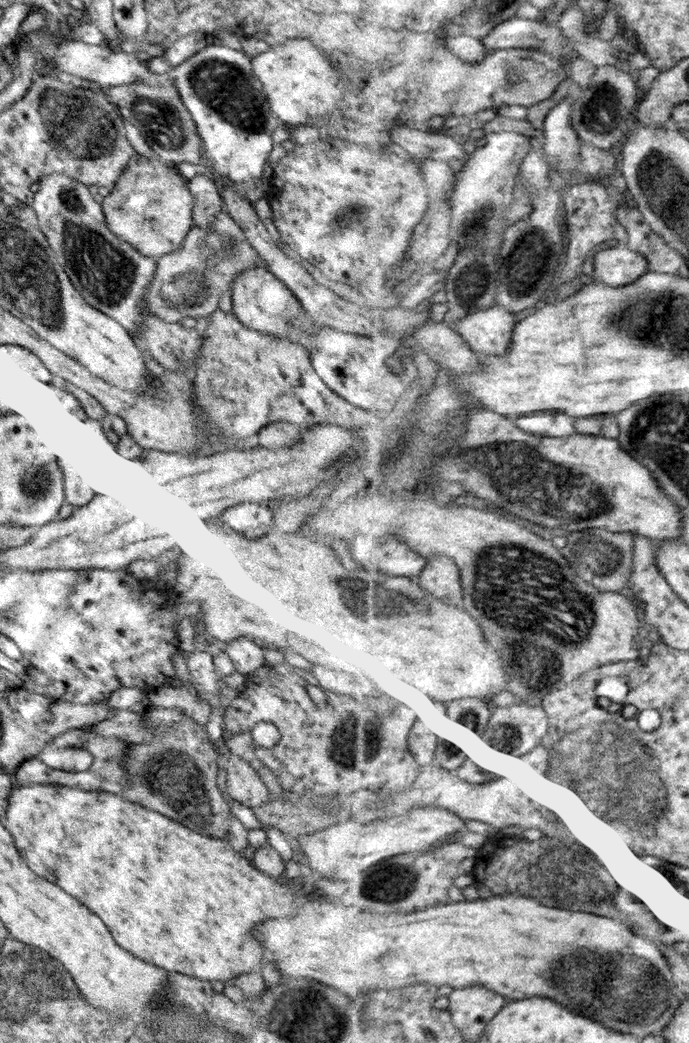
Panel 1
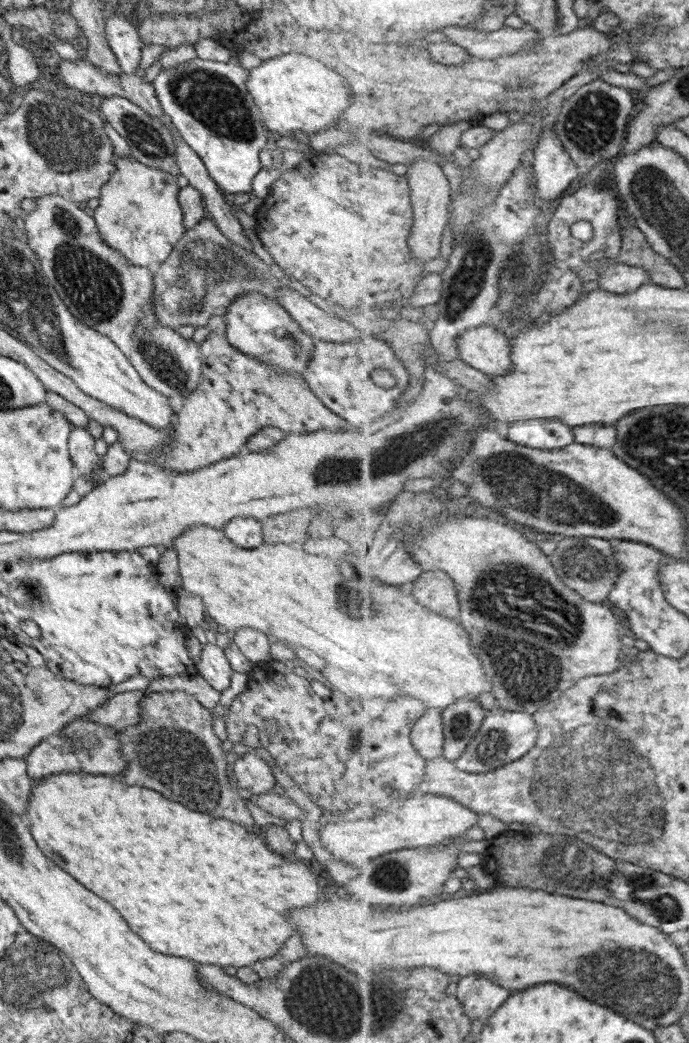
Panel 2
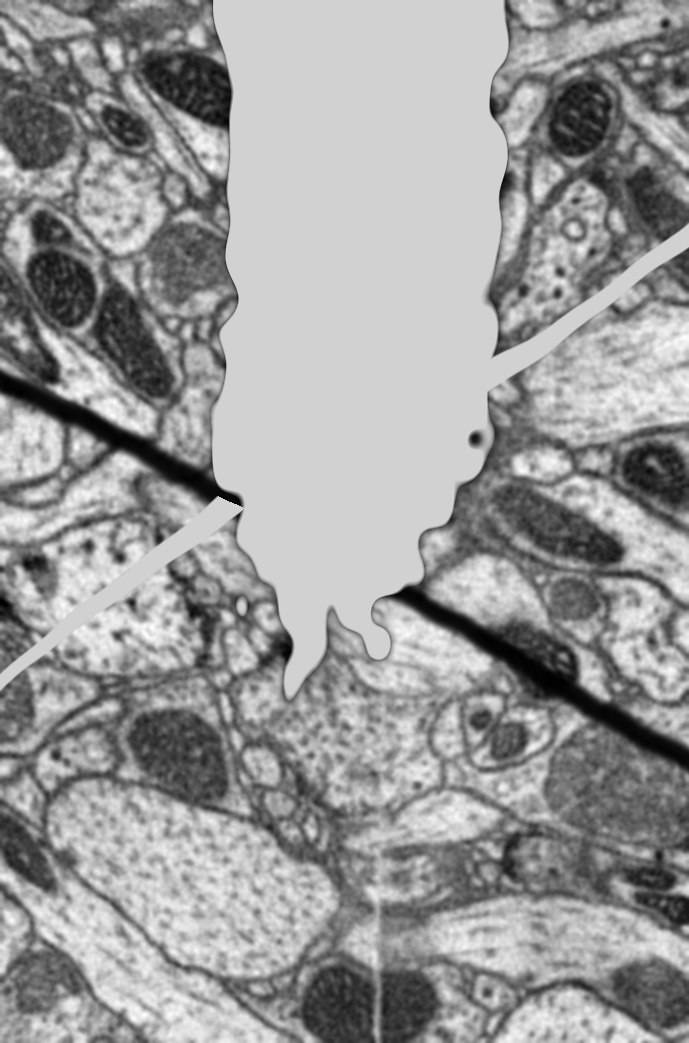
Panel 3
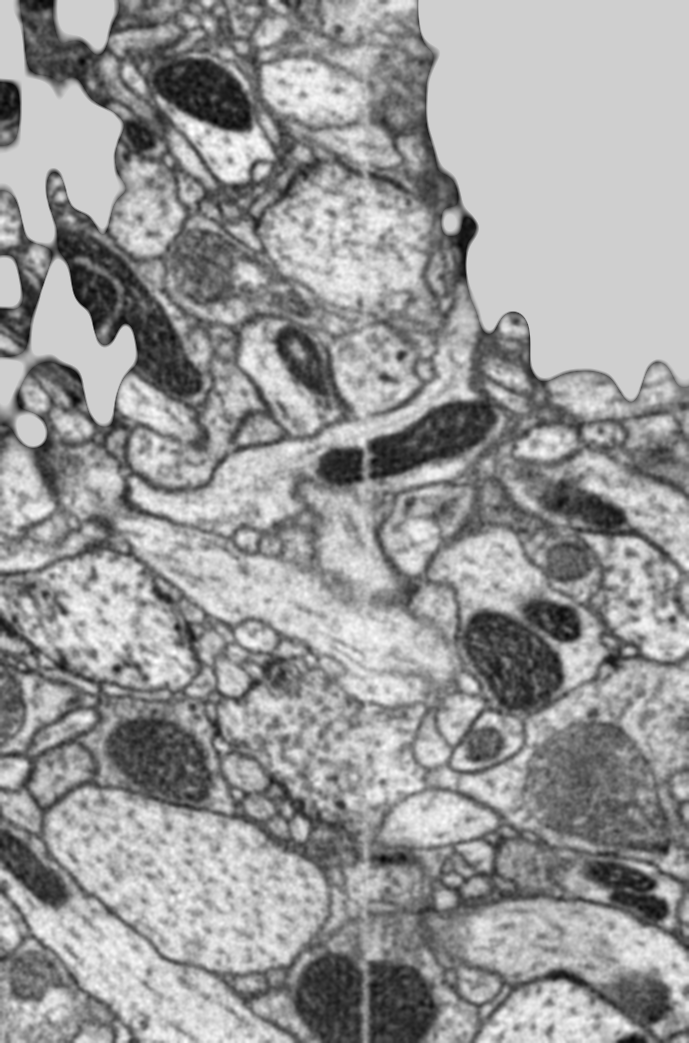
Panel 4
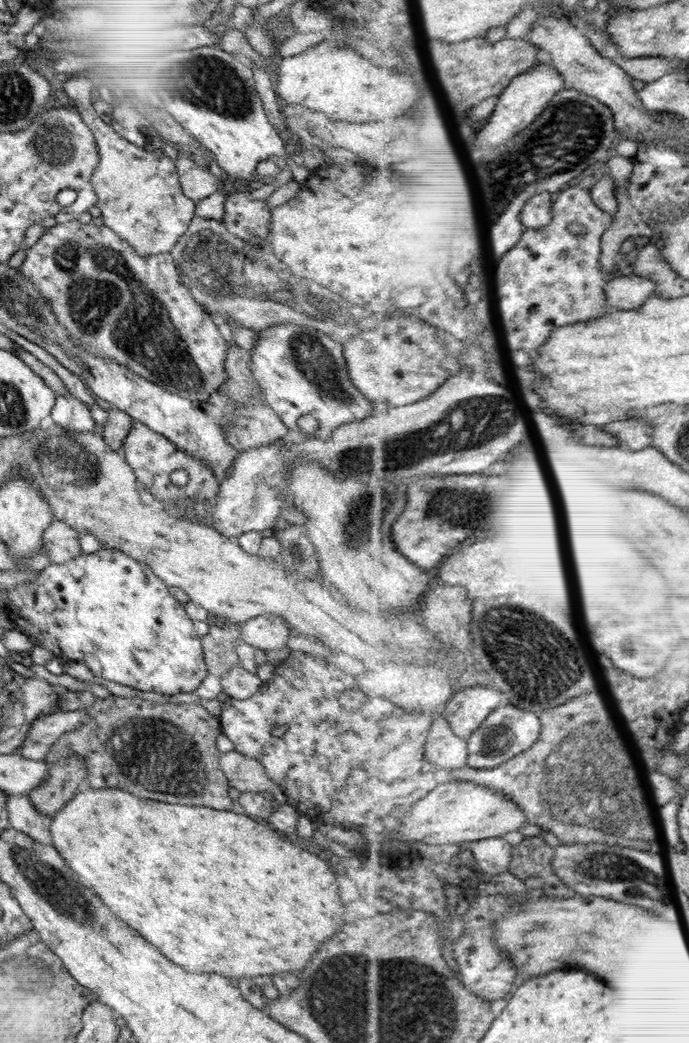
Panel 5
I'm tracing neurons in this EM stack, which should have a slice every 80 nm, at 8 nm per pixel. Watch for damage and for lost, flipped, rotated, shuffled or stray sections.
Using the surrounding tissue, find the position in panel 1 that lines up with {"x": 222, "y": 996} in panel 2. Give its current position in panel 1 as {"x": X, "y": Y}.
{"x": 209, "y": 1013}

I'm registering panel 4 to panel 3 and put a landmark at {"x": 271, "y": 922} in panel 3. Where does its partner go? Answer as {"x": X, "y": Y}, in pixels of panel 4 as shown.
{"x": 259, "y": 914}

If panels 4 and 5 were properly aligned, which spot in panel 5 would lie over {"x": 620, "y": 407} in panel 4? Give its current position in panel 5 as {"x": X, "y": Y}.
{"x": 606, "y": 411}

